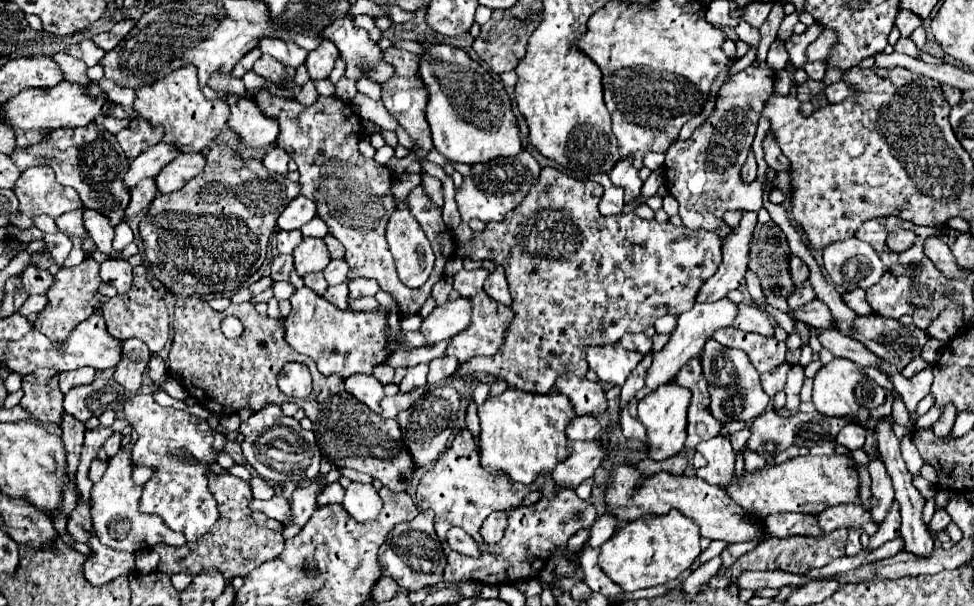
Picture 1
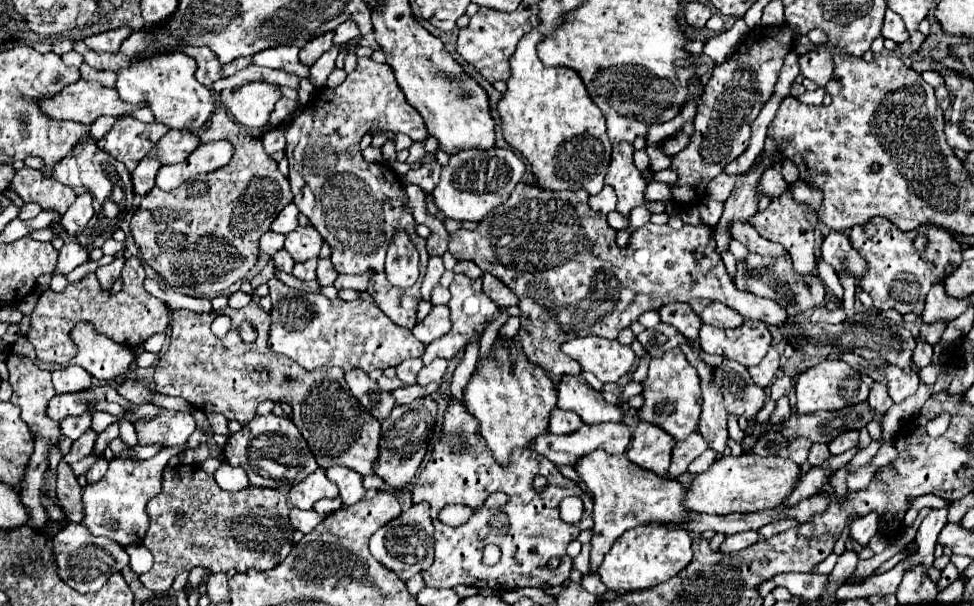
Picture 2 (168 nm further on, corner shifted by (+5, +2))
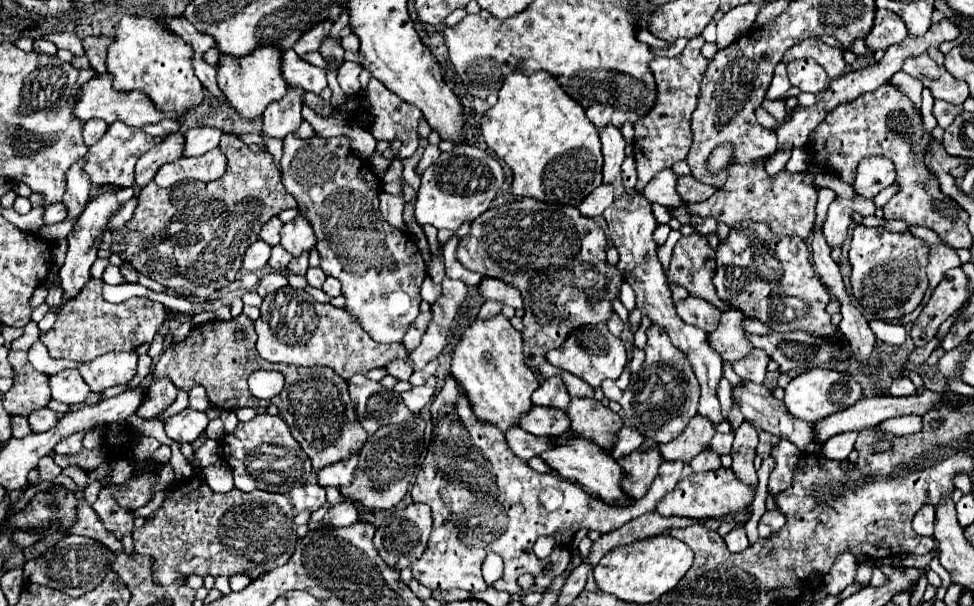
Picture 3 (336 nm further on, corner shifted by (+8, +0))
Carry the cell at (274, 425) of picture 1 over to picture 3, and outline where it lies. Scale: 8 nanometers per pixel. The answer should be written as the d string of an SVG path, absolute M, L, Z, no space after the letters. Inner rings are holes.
M258 414L250 422L240 422L232 434L222 438L224 460L234 472L234 486L242 492L268 490L278 494L288 494L294 486L304 486L312 474L308 456L300 444L292 438L290 428L280 416Z

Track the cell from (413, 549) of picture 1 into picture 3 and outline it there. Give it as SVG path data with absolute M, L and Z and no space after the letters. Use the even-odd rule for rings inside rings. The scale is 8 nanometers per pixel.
M408 504L404 508L392 510L384 522L376 528L374 534L374 548L378 550L380 558L396 568L408 568L410 564L416 562L416 558L420 558L424 554L424 548L428 544L428 538L432 534L432 516L430 516L430 508L426 504Z

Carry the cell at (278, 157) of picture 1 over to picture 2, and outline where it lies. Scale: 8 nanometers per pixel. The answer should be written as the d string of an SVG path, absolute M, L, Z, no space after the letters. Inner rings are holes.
M283 124L279 128L273 128L273 130L263 134L263 146L265 146L267 154L285 150L285 128L283 128Z

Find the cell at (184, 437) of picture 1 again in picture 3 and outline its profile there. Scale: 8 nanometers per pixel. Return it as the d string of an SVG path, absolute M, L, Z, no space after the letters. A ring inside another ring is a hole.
M188 408L166 420L166 436L176 442L194 442L206 430L206 426L206 414Z

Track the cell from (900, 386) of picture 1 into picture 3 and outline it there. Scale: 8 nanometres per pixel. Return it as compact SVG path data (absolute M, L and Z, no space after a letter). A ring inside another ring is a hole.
M894 378L890 386L890 396L912 396L916 392L916 386L910 378Z

